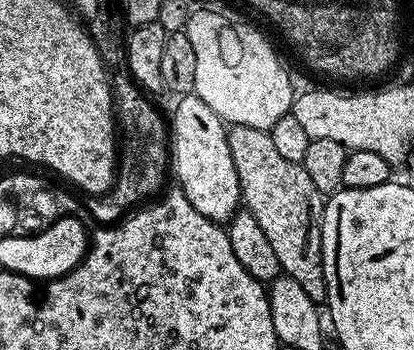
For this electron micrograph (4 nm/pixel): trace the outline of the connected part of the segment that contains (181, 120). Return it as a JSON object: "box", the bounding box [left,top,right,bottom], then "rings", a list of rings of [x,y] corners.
{"box":[171,94,242,224],"rings":[[[197,94],[182,95],[176,100],[171,115],[171,171],[179,182],[179,189],[203,213],[203,217],[213,222],[224,224],[238,210],[242,202],[239,177],[236,176],[235,163],[232,161],[231,149],[228,148],[228,130],[226,124]]]}

